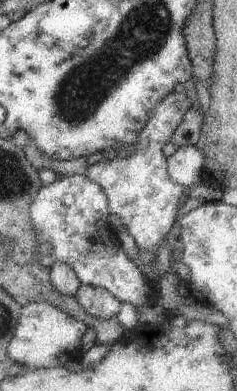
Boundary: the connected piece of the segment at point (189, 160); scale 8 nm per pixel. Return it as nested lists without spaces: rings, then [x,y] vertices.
[[[196,145],[180,147],[166,162],[170,179],[186,189],[203,181],[206,174],[204,153]]]

